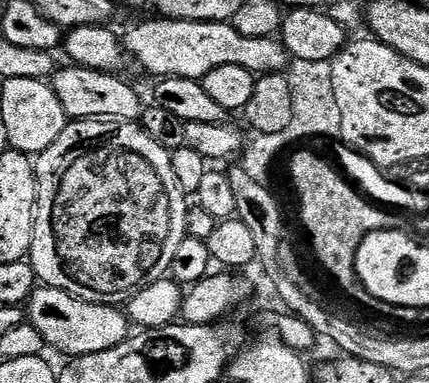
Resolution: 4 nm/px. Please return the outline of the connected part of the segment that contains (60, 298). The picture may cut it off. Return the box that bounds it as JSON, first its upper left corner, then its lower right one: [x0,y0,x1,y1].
[27,285,131,357]

